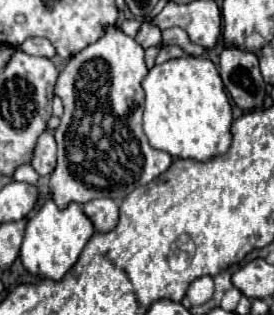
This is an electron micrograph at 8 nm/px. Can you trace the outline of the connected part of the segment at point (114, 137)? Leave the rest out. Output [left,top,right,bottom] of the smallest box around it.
[50,25,172,209]

